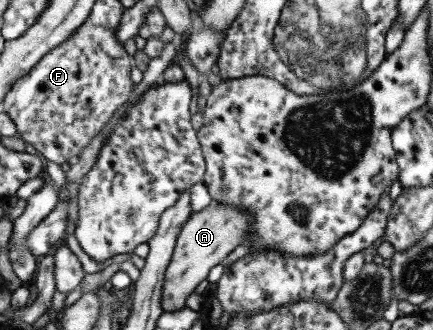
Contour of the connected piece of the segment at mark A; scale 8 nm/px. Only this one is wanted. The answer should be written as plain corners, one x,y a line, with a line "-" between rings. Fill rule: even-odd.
212,201
209,206
199,212
192,212
188,222
184,223
176,240
175,249
166,267
166,278
162,285
162,299
160,308
163,312
182,311
186,308
186,298
202,280
206,280
208,272
224,264
226,257
236,246
242,244
248,237
248,227
252,225
252,218
248,210
238,206

